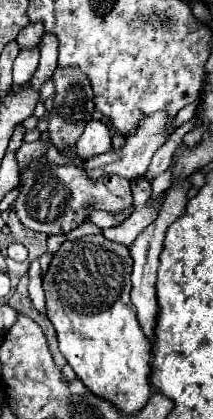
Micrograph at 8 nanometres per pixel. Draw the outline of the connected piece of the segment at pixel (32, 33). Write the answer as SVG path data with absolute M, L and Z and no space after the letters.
M43 22L30 23L25 28L23 28L16 41L20 48L33 48L39 45L41 36L44 33Z

